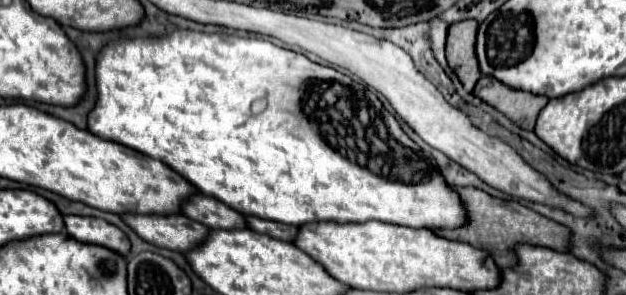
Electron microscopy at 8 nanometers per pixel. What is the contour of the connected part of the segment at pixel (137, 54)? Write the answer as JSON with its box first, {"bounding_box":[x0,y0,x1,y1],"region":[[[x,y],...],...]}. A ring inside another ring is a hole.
{"bounding_box":[87,30,465,228],"region":[[[193,30],[133,40],[117,38],[117,44],[109,42],[95,56],[95,84],[97,102],[87,116],[89,132],[161,160],[201,194],[225,202],[239,214],[291,226],[319,220],[381,220],[411,228],[457,228],[465,222],[463,204],[447,188],[431,154],[421,152],[373,92],[343,72],[315,64],[265,38]],[[313,122],[321,126],[323,138]],[[325,140],[345,140],[353,146],[349,148],[351,156],[337,154]],[[397,176],[409,176],[409,184]]]}

